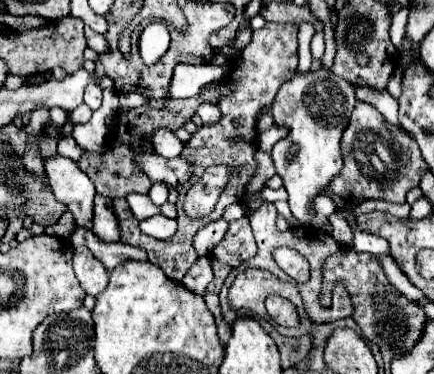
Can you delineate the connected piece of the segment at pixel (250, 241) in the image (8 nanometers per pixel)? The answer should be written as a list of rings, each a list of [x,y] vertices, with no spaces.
[[[248,217],[230,223],[226,237],[210,251],[210,263],[214,269],[214,279],[208,285],[208,293],[220,293],[220,287],[228,273],[240,263],[248,261],[254,255],[254,237],[248,223]]]

